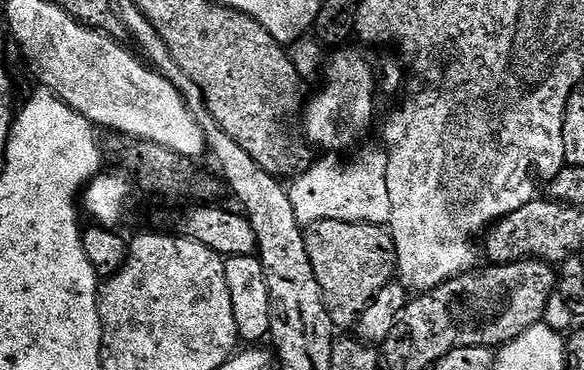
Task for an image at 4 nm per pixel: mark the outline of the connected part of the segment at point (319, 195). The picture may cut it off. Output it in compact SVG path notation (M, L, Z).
M376 148L361 153L352 164L343 164L340 168L319 164L312 172L304 171L290 181L287 193L289 202L293 202L293 214L297 214L300 228L306 230L309 225L322 220L390 225L387 153Z

